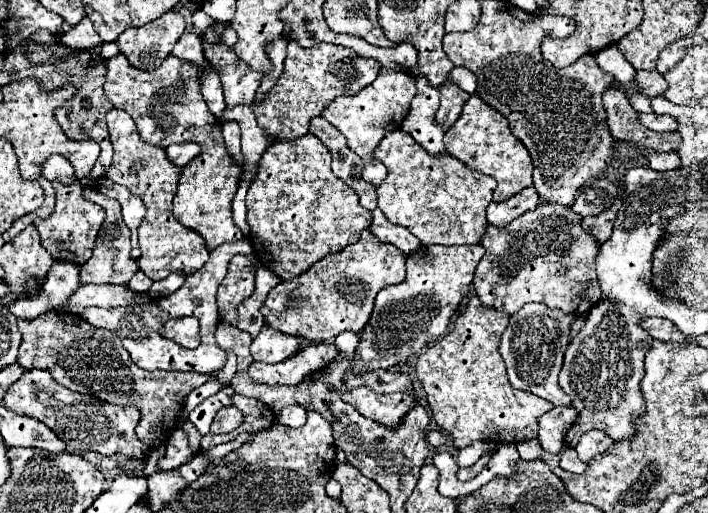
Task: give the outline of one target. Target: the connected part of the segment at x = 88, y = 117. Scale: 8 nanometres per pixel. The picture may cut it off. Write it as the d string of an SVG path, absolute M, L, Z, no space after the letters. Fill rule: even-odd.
M99 48L95 50L83 50L77 54L77 60L65 60L61 62L61 66L67 66L67 84L73 84L77 88L77 96L73 96L65 106L59 106L55 110L55 120L59 122L59 126L63 128L63 132L71 138L71 140L85 140L91 138L101 146L101 156L97 160L97 164L93 166L93 172L89 174L89 178L99 178L105 176L105 170L111 166L111 156L113 156L113 146L109 142L109 132L107 132L107 124L105 124L105 114L113 108L105 94L103 94L103 82L105 82L105 60L99 56Z

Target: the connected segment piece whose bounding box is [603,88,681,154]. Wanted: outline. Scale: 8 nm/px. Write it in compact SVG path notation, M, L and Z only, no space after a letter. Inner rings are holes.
M609 88L603 94L603 106L607 112L607 124L609 132L615 140L623 140L633 144L641 152L671 152L679 148L681 136L677 132L667 134L655 134L647 130L645 126L639 126L637 110L629 106L623 92L617 92L615 88Z

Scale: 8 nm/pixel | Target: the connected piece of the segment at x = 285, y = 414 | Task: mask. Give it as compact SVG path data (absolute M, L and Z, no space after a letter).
M293 404L293 406L285 406L285 408L279 412L277 420L279 420L281 424L289 426L289 428L299 428L299 426L305 424L307 412L305 412L303 406L295 406L295 404Z

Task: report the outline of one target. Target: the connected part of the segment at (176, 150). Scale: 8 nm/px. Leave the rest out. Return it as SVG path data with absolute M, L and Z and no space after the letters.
M173 144L173 146L167 148L165 152L167 152L167 158L169 158L169 162L171 162L173 166L183 168L183 166L189 162L191 156L199 154L199 146L197 146L197 144L183 144L183 146L175 146L175 144Z

